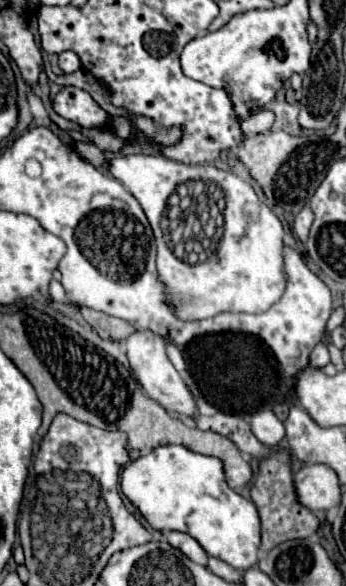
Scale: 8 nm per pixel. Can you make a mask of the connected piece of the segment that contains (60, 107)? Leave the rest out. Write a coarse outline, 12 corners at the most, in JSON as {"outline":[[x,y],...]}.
{"outline":[[75,86],[53,100],[59,116],[85,128],[107,128],[109,114]]}

